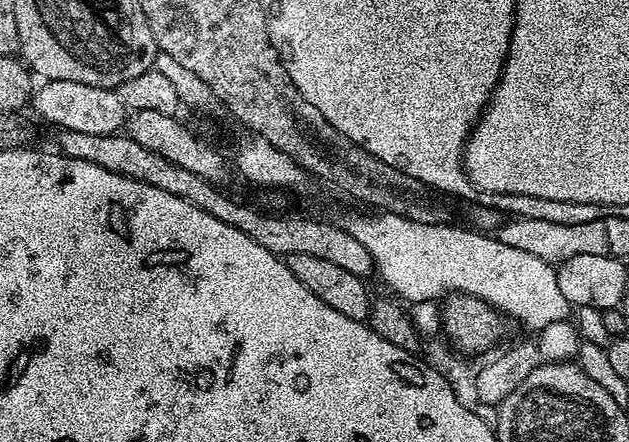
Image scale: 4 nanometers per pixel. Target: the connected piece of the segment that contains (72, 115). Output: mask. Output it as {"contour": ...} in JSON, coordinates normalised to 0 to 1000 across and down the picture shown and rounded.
{"contour":[[[70,181],[52,206],[48,244],[52,244],[76,281],[86,281],[92,294],[110,299],[124,294],[124,303],[162,303],[183,308],[199,287],[200,247],[189,206],[162,195],[137,195],[137,186],[105,186],[103,181]]]}

